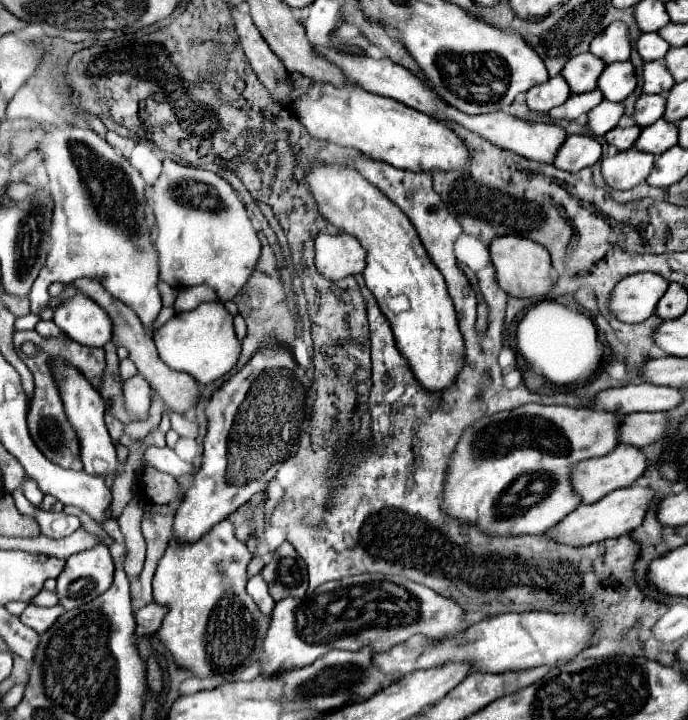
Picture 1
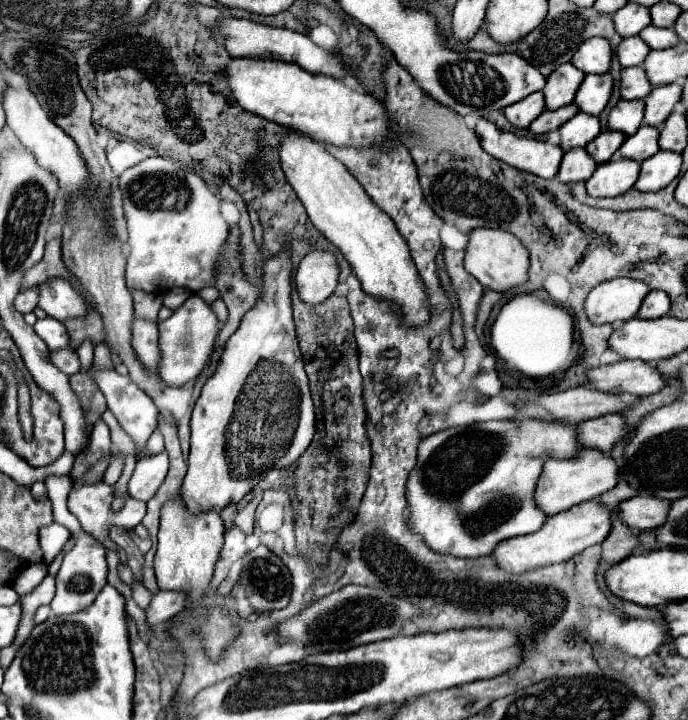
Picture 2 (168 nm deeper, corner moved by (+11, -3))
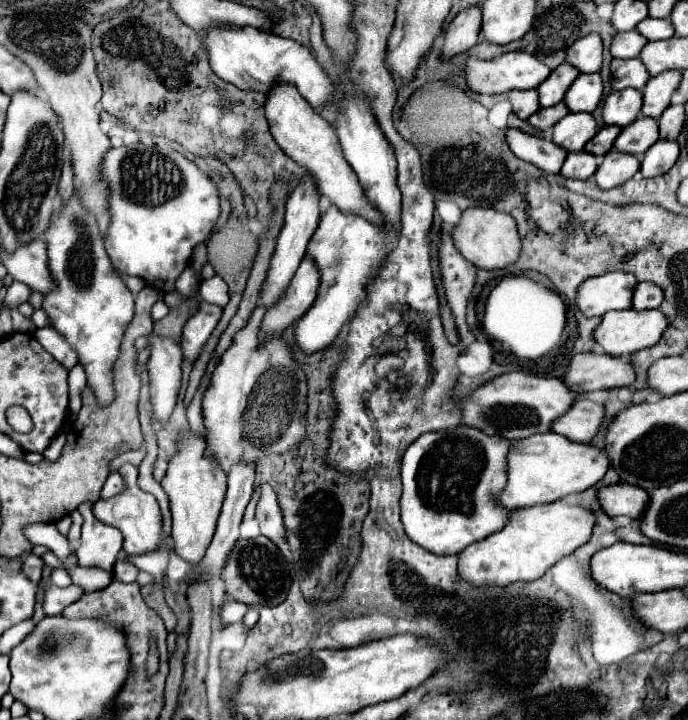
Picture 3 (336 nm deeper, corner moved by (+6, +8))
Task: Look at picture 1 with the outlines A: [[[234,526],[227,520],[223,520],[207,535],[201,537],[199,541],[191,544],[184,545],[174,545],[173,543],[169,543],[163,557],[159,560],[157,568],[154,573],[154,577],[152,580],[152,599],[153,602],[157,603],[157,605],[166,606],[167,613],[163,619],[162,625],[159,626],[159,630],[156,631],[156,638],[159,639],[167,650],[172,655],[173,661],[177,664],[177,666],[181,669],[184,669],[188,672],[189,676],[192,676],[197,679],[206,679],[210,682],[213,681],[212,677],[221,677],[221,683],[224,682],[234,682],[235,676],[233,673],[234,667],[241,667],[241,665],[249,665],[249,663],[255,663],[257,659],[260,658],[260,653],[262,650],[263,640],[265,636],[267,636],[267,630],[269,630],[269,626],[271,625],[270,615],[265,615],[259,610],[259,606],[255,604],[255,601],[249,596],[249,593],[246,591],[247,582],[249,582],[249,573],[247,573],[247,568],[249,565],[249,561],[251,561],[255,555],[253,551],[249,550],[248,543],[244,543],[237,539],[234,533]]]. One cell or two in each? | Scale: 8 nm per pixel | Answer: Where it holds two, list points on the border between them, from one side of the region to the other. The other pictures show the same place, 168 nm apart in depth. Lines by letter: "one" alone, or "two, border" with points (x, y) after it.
A: one

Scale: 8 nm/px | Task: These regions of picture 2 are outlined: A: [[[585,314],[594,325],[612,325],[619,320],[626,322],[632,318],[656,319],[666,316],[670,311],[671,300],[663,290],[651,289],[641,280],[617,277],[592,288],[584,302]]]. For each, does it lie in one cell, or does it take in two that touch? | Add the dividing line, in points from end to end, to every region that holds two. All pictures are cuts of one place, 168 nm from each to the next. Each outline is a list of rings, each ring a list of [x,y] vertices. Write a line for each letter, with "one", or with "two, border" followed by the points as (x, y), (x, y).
A: two, border (651, 289), (643, 298), (636, 312), (637, 316)

